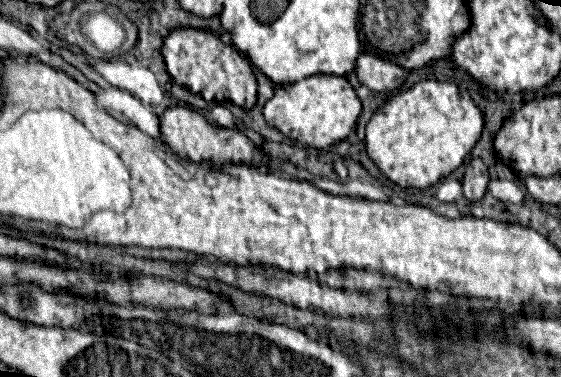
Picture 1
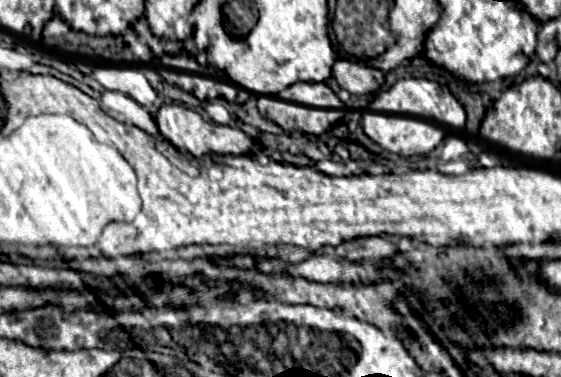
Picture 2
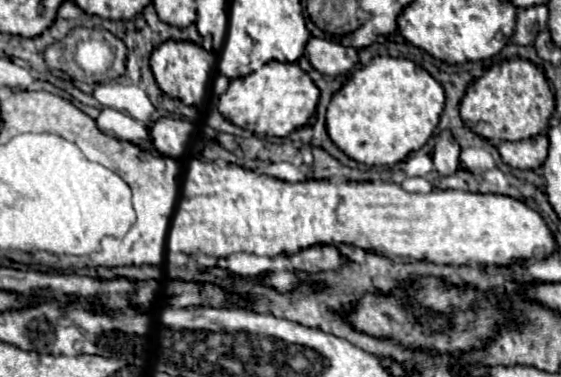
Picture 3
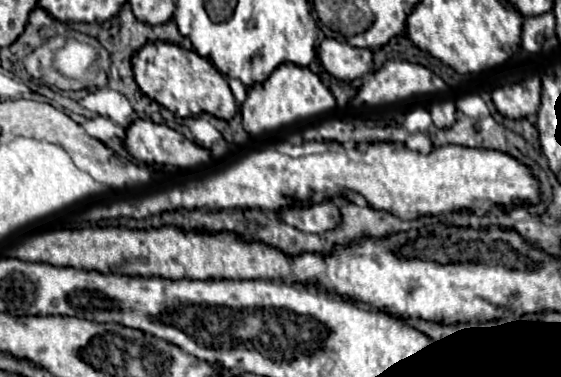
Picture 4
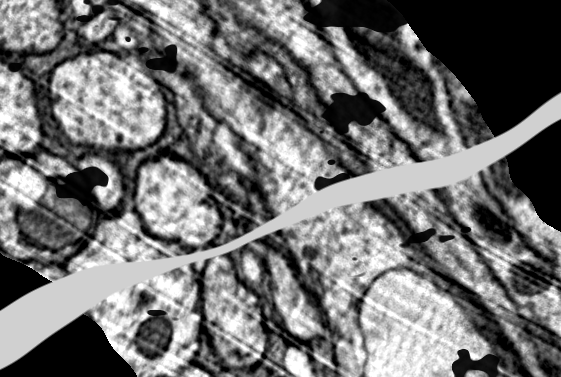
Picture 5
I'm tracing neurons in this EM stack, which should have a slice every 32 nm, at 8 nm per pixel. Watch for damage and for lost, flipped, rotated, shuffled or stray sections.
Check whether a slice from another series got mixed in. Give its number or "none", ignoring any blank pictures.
none

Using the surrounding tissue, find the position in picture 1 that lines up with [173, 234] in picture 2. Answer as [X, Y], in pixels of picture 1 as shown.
[160, 235]

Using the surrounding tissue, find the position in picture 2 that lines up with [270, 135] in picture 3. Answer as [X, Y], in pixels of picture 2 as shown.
[308, 134]

